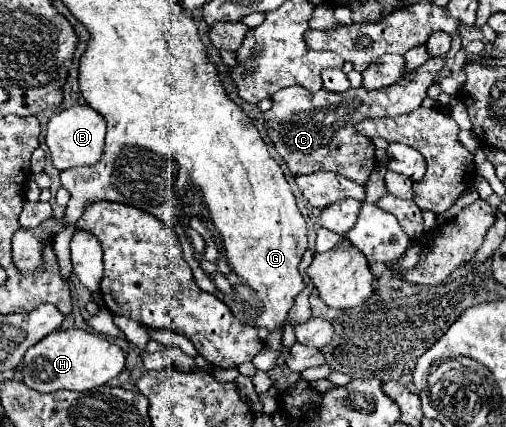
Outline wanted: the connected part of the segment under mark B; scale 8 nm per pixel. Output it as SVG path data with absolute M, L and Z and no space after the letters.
M73 105L69 109L57 111L47 121L45 143L51 151L53 167L59 171L99 161L103 151L103 139L105 139L105 119L89 105Z

